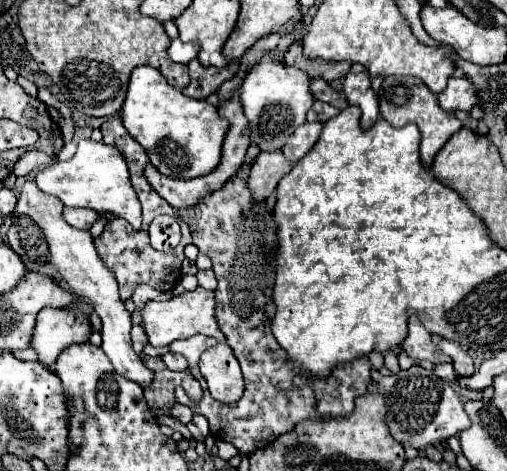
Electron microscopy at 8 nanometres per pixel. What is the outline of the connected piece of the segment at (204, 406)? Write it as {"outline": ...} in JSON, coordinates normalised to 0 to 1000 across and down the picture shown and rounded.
{"outline":[[[475,352],[475,361],[467,361],[467,369],[444,386],[444,395],[436,395],[432,403],[416,408],[412,416],[396,420],[385,437],[369,442],[369,446],[349,446],[349,459],[377,484],[381,497],[381,518],[404,535],[416,552],[420,552],[420,577],[428,586],[432,611],[424,616],[424,633],[428,633],[428,654],[424,654],[424,671],[428,684],[448,718],[448,730],[460,739],[460,752],[471,752],[471,773],[479,786],[479,803],[483,803],[483,837],[471,854],[464,858],[440,858],[428,854],[412,832],[408,832],[408,815],[393,790],[393,756],[428,730],[424,718],[408,718],[408,713],[381,713],[373,722],[349,722],[341,726],[333,739],[341,747],[361,752],[373,764],[373,790],[400,815],[400,845],[389,862],[381,862],[385,875],[396,875],[416,904],[416,926],[424,934],[444,934],[456,938],[471,964],[499,964],[507,955],[507,938],[515,934],[542,934],[546,926],[570,917],[582,909],[582,900],[598,896],[598,892],[637,892],[637,887],[661,887],[661,883],[684,883],[696,870],[696,849],[708,837],[724,832],[724,815],[732,811],[732,769],[724,756],[700,760],[692,769],[684,769],[680,777],[669,773],[653,786],[657,798],[613,798],[606,794],[598,781],[582,781],[578,764],[570,764],[566,747],[550,735],[550,726],[538,718],[535,709],[535,679],[523,667],[523,650],[527,641],[535,641],[538,628],[538,603],[542,603],[542,569],[546,569],[546,522],[550,522],[550,505],[546,505],[546,476],[538,467],[538,450],[527,446],[527,429],[503,429],[499,412],[491,412],[491,395],[487,395],[487,378],[491,378],[495,352]]]}

